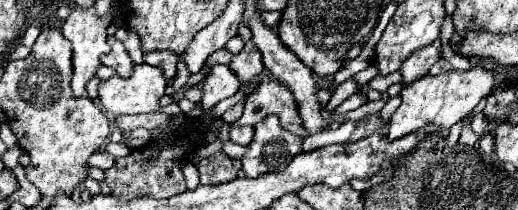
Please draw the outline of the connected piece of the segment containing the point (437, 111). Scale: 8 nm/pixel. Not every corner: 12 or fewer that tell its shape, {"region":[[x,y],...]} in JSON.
{"region":[[482,66],[426,74],[400,92],[394,140],[452,128],[492,92]]}

